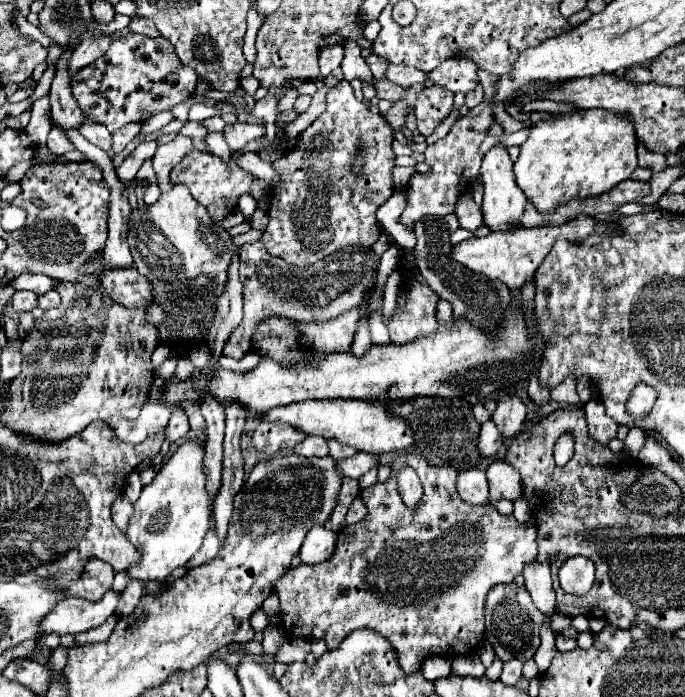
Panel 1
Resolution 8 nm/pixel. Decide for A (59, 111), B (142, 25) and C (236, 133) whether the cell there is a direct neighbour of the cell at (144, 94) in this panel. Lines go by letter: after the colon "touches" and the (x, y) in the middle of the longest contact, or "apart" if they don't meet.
A: touches (75, 97)
B: touches (145, 35)
C: apart

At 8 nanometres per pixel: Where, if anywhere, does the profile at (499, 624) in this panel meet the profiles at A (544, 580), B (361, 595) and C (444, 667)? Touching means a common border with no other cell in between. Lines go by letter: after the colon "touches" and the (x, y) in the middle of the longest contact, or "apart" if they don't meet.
A: touches (532, 600)
B: touches (485, 605)
C: apart

